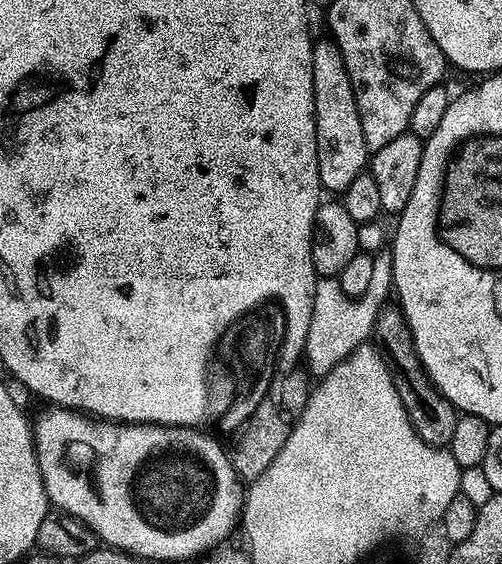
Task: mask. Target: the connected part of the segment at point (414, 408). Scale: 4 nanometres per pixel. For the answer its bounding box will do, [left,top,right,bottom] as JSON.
[372,304,459,447]

